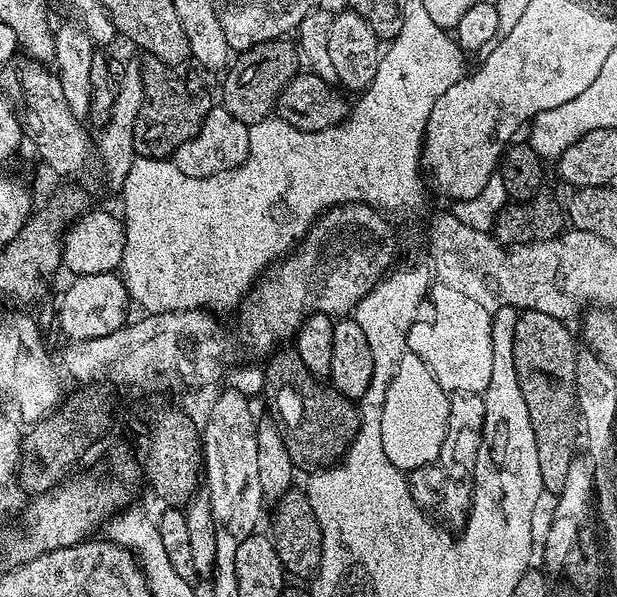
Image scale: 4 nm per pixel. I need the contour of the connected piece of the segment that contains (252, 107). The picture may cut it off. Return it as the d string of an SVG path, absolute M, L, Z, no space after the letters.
M270 40L241 51L225 71L220 100L222 107L249 126L267 119L273 113L281 92L291 82L294 66L296 58L288 44L274 44Z

